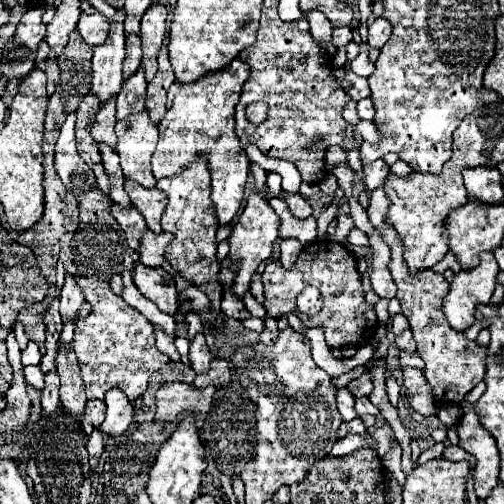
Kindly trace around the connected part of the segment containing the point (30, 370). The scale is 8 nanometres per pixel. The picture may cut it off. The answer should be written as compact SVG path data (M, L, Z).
M25 367L25 379L27 379L27 383L31 383L37 391L43 389L43 377L45 377L45 373L43 373L39 367Z

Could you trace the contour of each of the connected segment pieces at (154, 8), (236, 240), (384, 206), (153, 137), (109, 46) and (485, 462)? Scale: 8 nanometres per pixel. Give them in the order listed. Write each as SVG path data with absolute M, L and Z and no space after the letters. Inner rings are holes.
M151 3L141 19L141 47L143 47L143 71L147 81L151 81L157 73L157 51L165 41L167 33L167 9L163 3Z
M253 193L249 195L247 199L247 205L237 221L237 225L233 227L233 233L229 237L229 257L231 257L231 267L235 267L239 261L239 273L235 277L235 283L233 283L233 289L237 293L237 297L243 297L243 293L249 289L249 281L251 281L251 275L257 271L259 263L269 259L271 257L271 249L273 249L273 241L279 239L279 217L277 213L273 211L273 207L267 203L267 199L261 195L261 193Z
M379 187L377 193L371 193L371 201L367 207L369 219L371 223L381 231L385 243L391 247L391 263L389 263L389 271L393 281L397 283L397 299L401 303L401 313L409 319L413 337L417 341L417 355L425 361L427 369L425 369L425 379L431 383L433 395L437 401L453 401L453 403L461 403L463 397L477 385L483 381L485 377L485 357L487 357L487 349L479 347L475 341L465 339L465 335L461 331L455 331L449 321L445 319L441 305L443 299L449 291L449 283L443 279L441 273L433 273L433 271L421 271L415 277L409 275L403 255L401 255L401 241L397 237L397 231L387 225L383 221L383 213L389 211L389 199L385 195L385 191Z
M147 111L117 121L115 133L115 151L121 157L123 175L143 187L155 187L157 179L151 173L151 155L157 145L157 125L153 125Z
M117 9L117 19L111 23L109 37L103 45L93 51L93 83L91 89L101 103L111 99L121 91L121 65L125 59L125 31L123 31L125 11Z
M467 409L459 427L459 447L477 459L475 467L475 493L479 499L487 499L489 491L499 483L499 453L495 439L481 427L473 409Z

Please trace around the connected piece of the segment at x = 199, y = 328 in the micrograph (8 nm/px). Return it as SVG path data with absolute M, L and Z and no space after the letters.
M189 313L187 315L187 323L189 323L189 335L187 335L187 339L193 339L197 333L203 333L205 327L207 327L207 323L203 323L197 313Z

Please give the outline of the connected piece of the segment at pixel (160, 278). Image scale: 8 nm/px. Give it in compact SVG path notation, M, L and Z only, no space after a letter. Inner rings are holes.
M139 263L139 265L135 265L133 281L145 299L153 301L163 313L175 315L177 289L175 289L173 277L163 267L153 269L153 267L145 267Z

